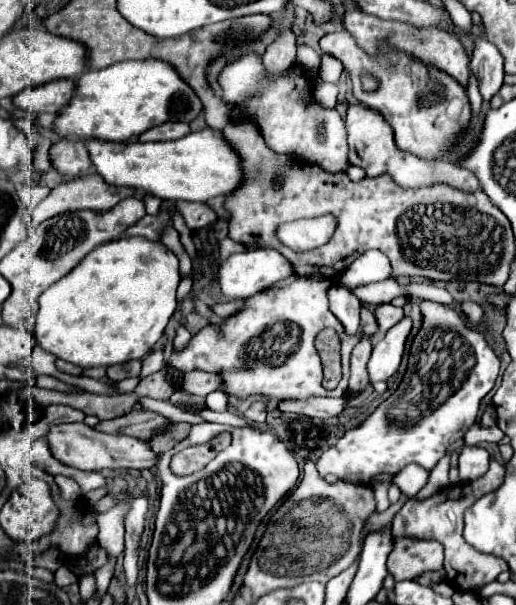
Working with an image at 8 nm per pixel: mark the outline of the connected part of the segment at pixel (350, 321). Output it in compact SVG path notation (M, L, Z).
M332 285L328 289L328 299L330 311L342 323L344 331L356 335L360 331L360 301L344 285Z

